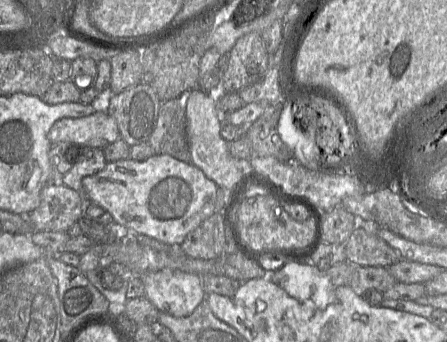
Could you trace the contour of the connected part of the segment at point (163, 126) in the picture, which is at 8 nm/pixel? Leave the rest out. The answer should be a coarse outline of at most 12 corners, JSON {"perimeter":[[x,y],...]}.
{"perimeter":[[191,91],[161,103],[148,139],[155,154],[191,162],[186,104]]}

